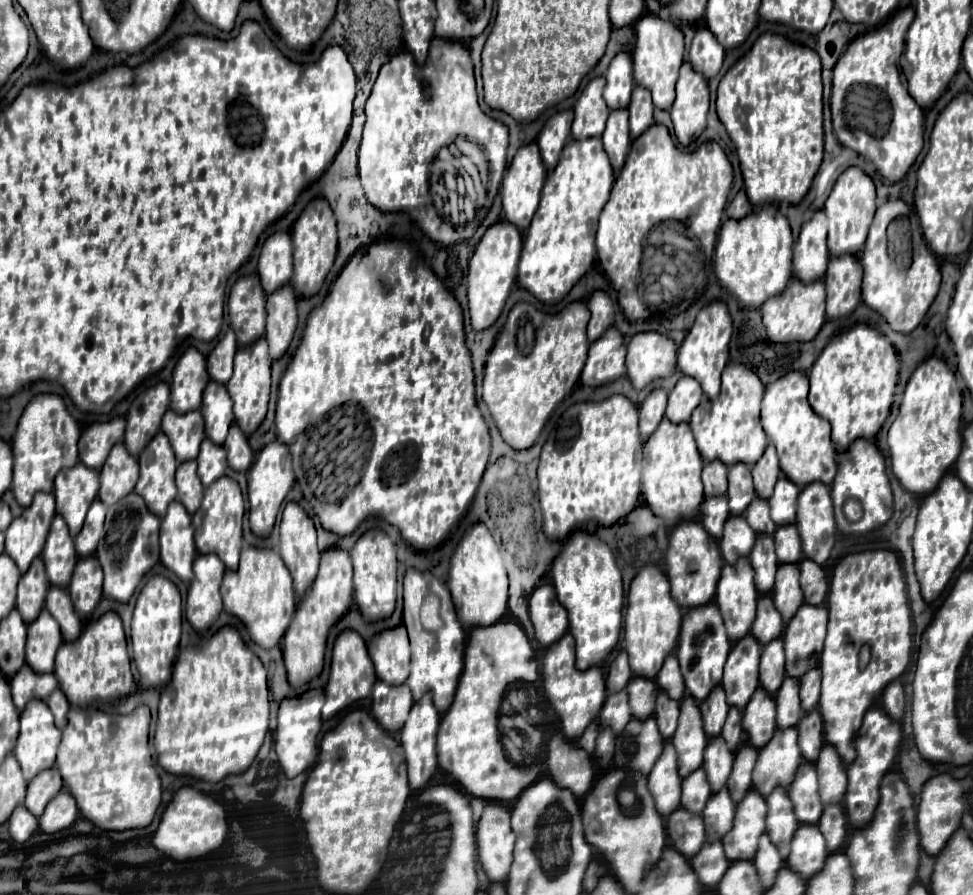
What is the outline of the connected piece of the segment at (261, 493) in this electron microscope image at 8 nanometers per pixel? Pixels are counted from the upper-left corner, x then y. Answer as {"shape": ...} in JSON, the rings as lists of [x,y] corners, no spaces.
{"shape":[[[282,441],[268,443],[262,451],[258,451],[246,475],[248,475],[248,499],[250,499],[250,527],[256,535],[266,537],[270,535],[274,521],[276,521],[276,513],[294,483],[292,455],[290,455],[288,445],[284,445]]]}

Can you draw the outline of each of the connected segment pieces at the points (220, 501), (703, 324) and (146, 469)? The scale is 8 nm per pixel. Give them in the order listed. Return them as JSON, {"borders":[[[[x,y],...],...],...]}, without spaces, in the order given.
{"borders":[[[[220,477],[212,489],[204,491],[200,509],[192,515],[194,541],[200,553],[216,553],[228,569],[236,569],[238,555],[242,547],[242,517],[244,517],[244,499],[240,485],[230,477]]],[[[712,301],[698,313],[692,329],[684,337],[680,349],[678,349],[678,369],[684,375],[694,377],[708,399],[716,399],[720,393],[720,375],[724,365],[728,363],[728,345],[732,337],[732,319],[728,313],[728,305],[724,301]]],[[[160,431],[138,455],[140,463],[140,477],[134,491],[146,501],[148,509],[164,517],[168,505],[176,499],[176,485],[174,485],[174,471],[178,461],[172,453],[168,437]]]]}

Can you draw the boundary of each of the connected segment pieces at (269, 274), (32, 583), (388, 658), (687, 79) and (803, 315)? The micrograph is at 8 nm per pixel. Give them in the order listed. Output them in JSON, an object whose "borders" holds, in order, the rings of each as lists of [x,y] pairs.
{"borders":[[[[286,231],[272,233],[260,251],[258,275],[266,293],[286,285],[292,277],[292,241]]],[[[36,557],[36,561],[32,561],[32,565],[20,577],[20,583],[18,583],[16,609],[20,611],[20,615],[24,617],[26,623],[30,623],[38,617],[40,609],[44,607],[44,597],[46,597],[48,587],[50,587],[50,583],[48,583],[48,577],[44,571],[44,563],[40,557]]],[[[404,625],[386,629],[372,637],[368,643],[376,675],[388,685],[400,685],[410,673],[410,643],[404,633]]],[[[684,61],[680,67],[680,79],[676,83],[676,101],[670,109],[674,133],[682,145],[688,145],[702,133],[706,127],[708,107],[710,97],[706,77],[700,77],[700,73],[696,73],[692,65]]],[[[792,277],[788,283],[788,289],[784,289],[784,293],[780,293],[780,297],[770,297],[764,303],[764,309],[760,309],[764,327],[768,331],[768,339],[778,341],[778,343],[814,339],[826,321],[824,301],[826,301],[826,289],[824,289],[822,279],[816,279],[812,283],[804,283],[798,277]]]]}

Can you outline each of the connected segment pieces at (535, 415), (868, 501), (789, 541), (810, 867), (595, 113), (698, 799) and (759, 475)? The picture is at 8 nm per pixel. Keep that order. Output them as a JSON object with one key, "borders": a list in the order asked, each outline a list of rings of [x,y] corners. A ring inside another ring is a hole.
{"borders":[[[[572,301],[560,313],[544,313],[534,305],[516,303],[500,331],[484,367],[482,399],[500,429],[502,439],[514,449],[536,443],[554,407],[576,385],[588,355],[588,305]]],[[[860,439],[854,441],[846,451],[844,451],[844,459],[838,463],[838,473],[832,481],[832,501],[834,501],[834,513],[836,513],[836,523],[838,529],[844,535],[860,535],[860,533],[868,533],[874,527],[884,525],[890,515],[892,515],[892,491],[890,491],[890,483],[888,483],[888,475],[886,475],[886,463],[884,457],[880,453],[880,449],[868,441],[868,439]],[[848,499],[856,499],[860,501],[864,515],[860,521],[848,521],[842,513],[842,507]]],[[[778,525],[774,541],[780,563],[798,563],[802,559],[802,545],[796,525]]],[[[798,825],[790,843],[790,855],[788,855],[790,869],[808,879],[822,869],[826,855],[828,849],[824,845],[820,829],[816,825]]],[[[594,77],[582,91],[580,99],[574,105],[574,121],[572,121],[572,137],[574,139],[588,139],[600,137],[604,131],[606,117],[610,113],[602,89],[604,77]]],[[[694,769],[688,777],[682,779],[682,805],[692,813],[702,813],[710,797],[710,785],[704,769]]],[[[768,445],[766,451],[764,451],[764,455],[754,463],[752,477],[754,477],[756,493],[760,497],[768,499],[772,495],[772,489],[774,489],[778,477],[780,477],[778,457],[776,457],[776,449],[772,449],[772,445]]]]}

